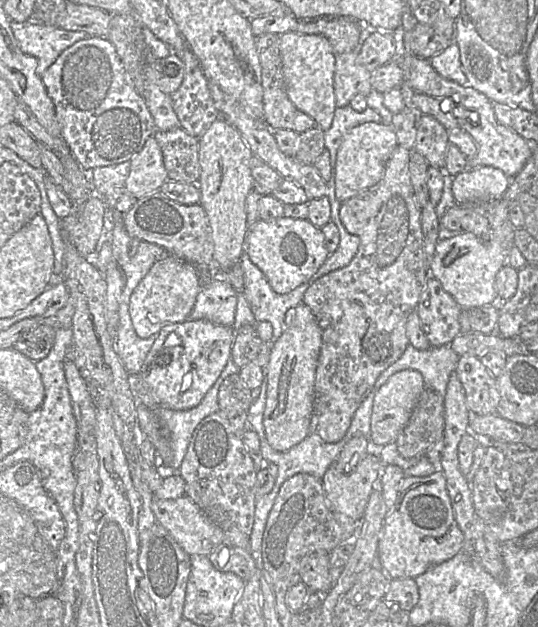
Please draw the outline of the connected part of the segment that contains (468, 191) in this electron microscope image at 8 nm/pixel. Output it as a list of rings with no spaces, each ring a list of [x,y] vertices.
[[[492,166],[465,170],[453,178],[452,192],[457,204],[492,202],[507,191],[511,178]]]

